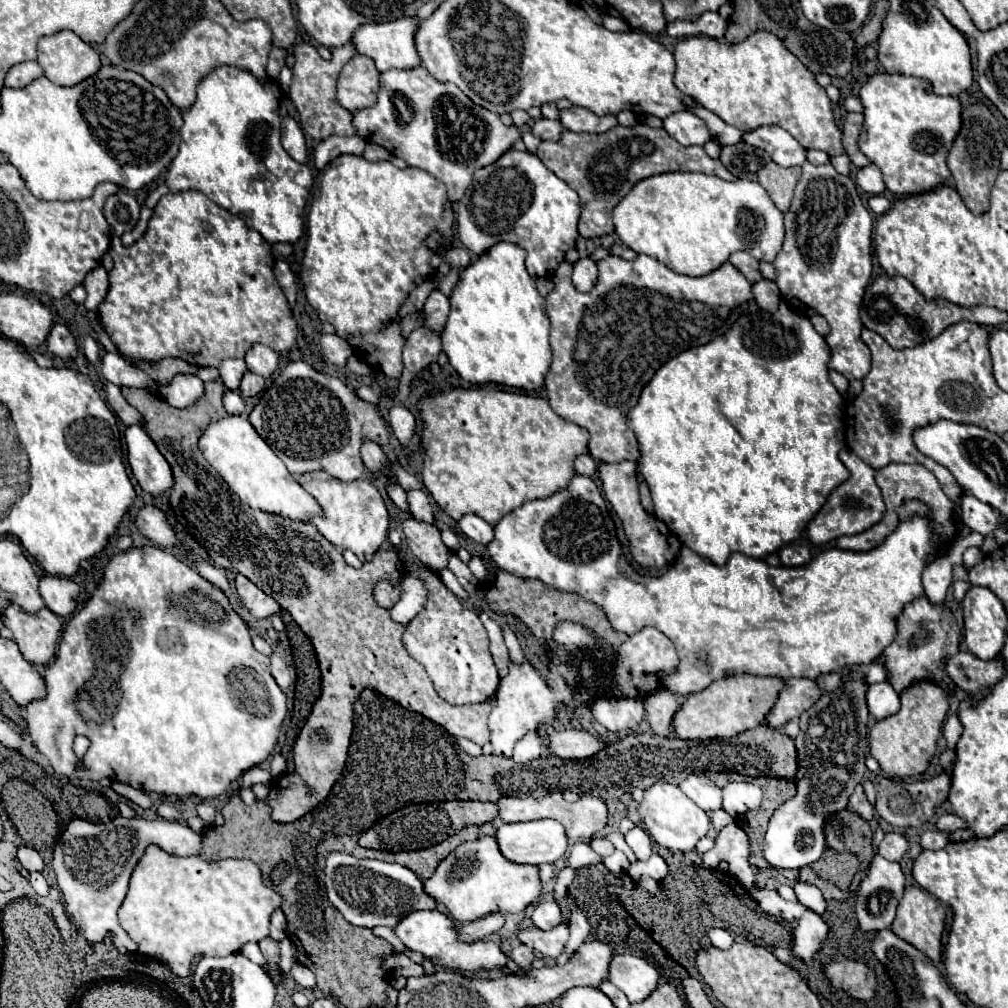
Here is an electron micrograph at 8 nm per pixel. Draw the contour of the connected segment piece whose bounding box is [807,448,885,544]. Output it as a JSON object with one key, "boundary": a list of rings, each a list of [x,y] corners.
{"boundary":[[[843,448],[839,452],[839,460],[847,466],[851,476],[849,476],[847,482],[839,484],[831,492],[825,506],[809,522],[807,534],[809,534],[813,544],[825,544],[825,542],[831,542],[831,540],[835,540],[837,536],[843,536],[843,534],[859,534],[859,532],[875,526],[877,522],[881,522],[881,518],[885,514],[881,490],[875,484],[875,470],[869,464],[865,464],[861,458],[857,458],[849,448]]]}

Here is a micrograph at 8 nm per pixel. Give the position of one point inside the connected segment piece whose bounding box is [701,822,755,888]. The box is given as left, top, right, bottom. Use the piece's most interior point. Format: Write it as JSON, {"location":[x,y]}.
{"location":[731,844]}

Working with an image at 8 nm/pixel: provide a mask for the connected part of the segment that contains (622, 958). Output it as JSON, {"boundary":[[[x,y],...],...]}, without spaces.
{"boundary":[[[617,954],[611,962],[609,982],[625,992],[629,1002],[643,1002],[649,998],[649,994],[657,990],[659,980],[659,968],[633,954]]]}

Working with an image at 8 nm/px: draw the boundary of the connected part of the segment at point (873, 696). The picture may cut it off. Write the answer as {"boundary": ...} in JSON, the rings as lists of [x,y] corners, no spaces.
{"boundary":[[[889,682],[871,684],[867,690],[867,706],[877,720],[883,720],[899,710],[899,694]]]}

